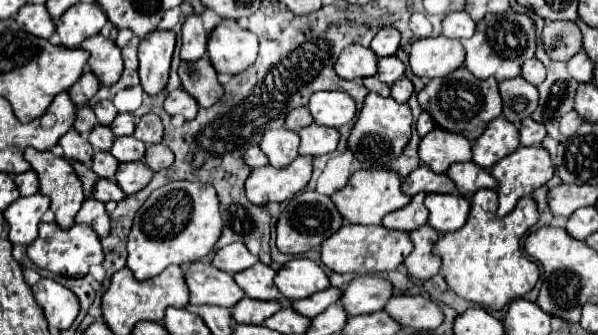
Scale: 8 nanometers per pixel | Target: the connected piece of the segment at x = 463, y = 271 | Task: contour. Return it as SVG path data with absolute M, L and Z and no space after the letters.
M478 190L470 200L468 222L460 230L444 234L434 246L434 252L442 258L442 274L448 286L458 296L492 310L502 310L508 302L526 296L540 278L538 266L520 250L522 238L538 222L534 198L520 198L516 208L504 218L496 214L497 208L498 195L495 190Z

